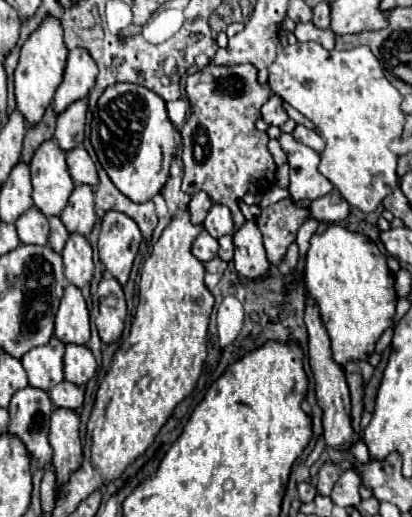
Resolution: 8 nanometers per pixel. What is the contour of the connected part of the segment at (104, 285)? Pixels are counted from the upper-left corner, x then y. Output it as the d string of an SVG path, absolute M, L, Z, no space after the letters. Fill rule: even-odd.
M103 278L99 282L99 316L95 326L99 330L99 338L103 344L113 344L121 338L125 328L127 304L121 290L121 284L115 278Z

